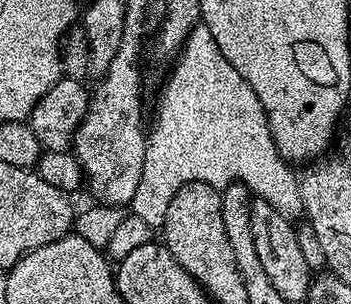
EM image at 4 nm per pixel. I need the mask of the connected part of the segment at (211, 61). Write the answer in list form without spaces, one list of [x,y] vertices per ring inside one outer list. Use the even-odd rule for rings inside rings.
[[[201,23],[194,25],[188,39],[182,44],[182,50],[176,54],[174,63],[174,70],[162,89],[158,118],[155,121],[153,118],[146,139],[144,171],[140,175],[140,187],[136,187],[136,195],[132,195],[130,200],[129,212],[134,212],[144,224],[158,231],[164,219],[168,219],[168,207],[172,199],[176,199],[176,191],[180,191],[180,187],[188,183],[208,183],[213,189],[221,191],[237,183],[246,186],[257,200],[272,203],[280,215],[291,219],[301,218],[304,210],[299,174],[294,174],[290,170],[293,169],[291,162],[285,161],[280,155],[268,127],[268,115],[264,107],[260,107],[256,91],[252,91],[240,71],[236,71],[236,67],[224,59],[216,39],[212,39],[212,31]]]

